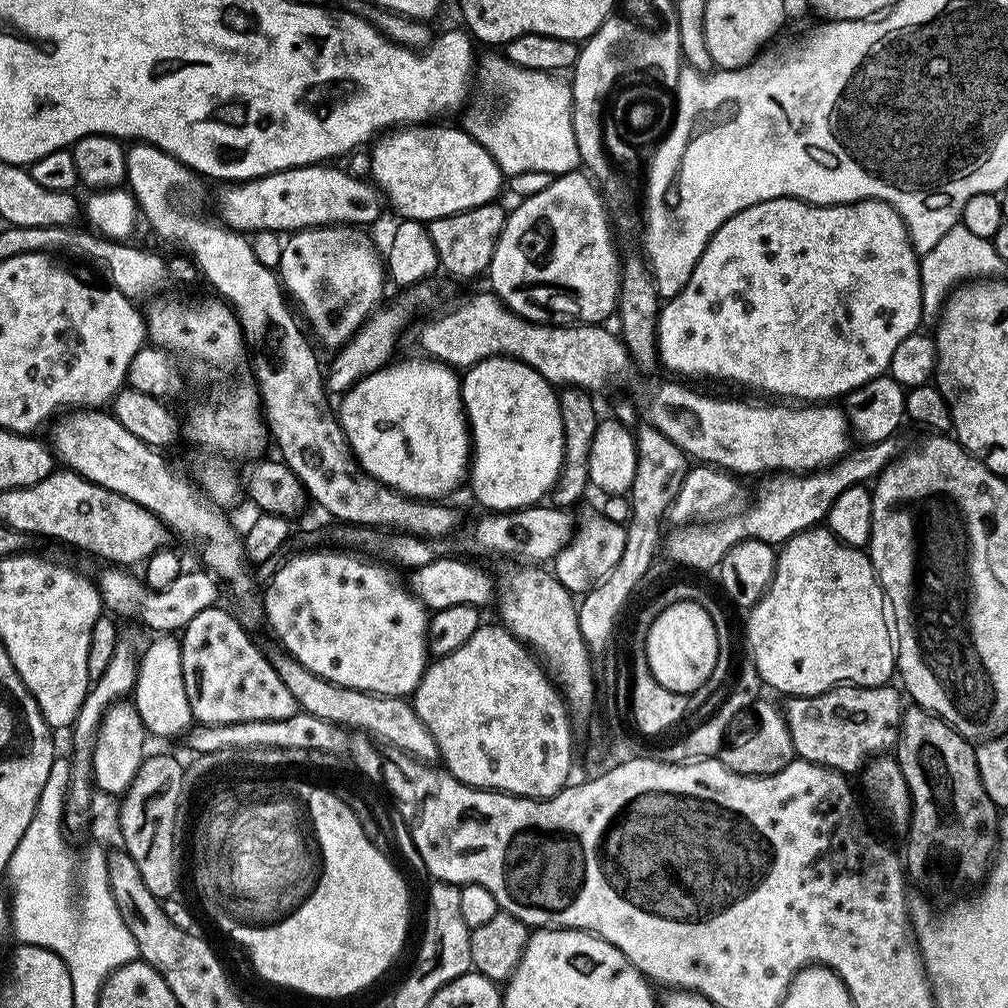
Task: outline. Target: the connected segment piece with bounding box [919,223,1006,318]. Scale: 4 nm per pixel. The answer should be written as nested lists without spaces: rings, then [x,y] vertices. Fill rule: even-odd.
[[[962,223],[956,224],[942,239],[934,250],[923,253],[920,262],[920,297],[922,298],[921,313],[925,317],[939,317],[944,301],[956,291],[957,288],[969,282],[980,282],[983,276],[996,276],[1003,268],[1006,261],[998,258],[998,250],[994,250],[991,239],[973,234]]]

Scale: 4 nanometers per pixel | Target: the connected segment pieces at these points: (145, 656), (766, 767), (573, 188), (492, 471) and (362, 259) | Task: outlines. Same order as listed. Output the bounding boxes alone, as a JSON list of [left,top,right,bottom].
[[134,634,193,736],[718,700,797,776],[486,170,622,325],[460,356,564,513],[278,224,386,346]]

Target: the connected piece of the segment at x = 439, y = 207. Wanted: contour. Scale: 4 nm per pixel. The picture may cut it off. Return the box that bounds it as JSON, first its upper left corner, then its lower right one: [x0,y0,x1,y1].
[371,126,506,222]

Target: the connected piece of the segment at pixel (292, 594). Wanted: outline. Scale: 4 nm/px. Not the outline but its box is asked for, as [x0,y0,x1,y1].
[262,547,430,697]

